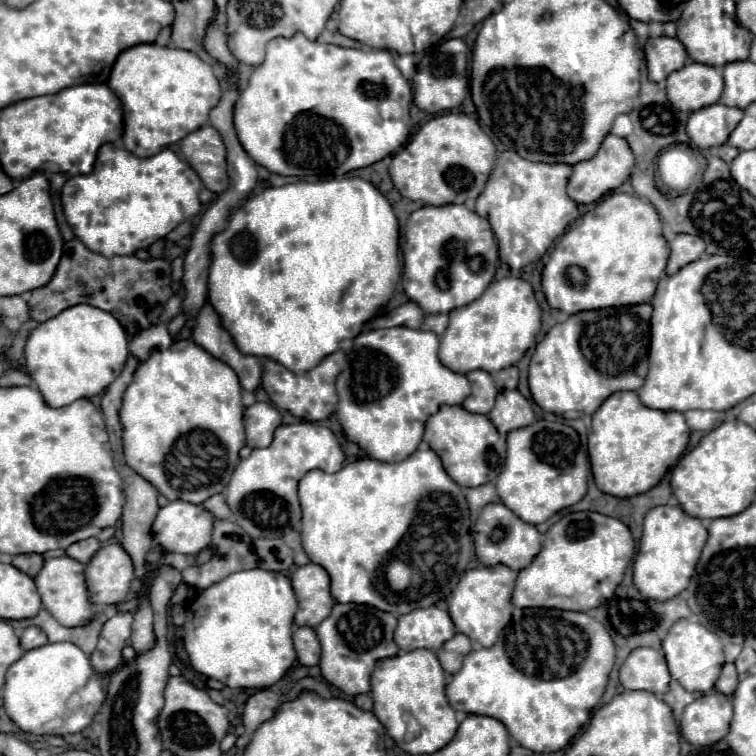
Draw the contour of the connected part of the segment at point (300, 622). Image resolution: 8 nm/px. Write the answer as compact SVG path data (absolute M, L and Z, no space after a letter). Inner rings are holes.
M306 564L292 572L290 580L298 598L296 626L316 628L320 620L328 618L328 612L336 604L330 594L330 576L318 564Z

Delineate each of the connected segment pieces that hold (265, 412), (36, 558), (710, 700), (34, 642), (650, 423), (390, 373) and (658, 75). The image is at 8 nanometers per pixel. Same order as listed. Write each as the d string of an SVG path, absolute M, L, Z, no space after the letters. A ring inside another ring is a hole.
M256 402L244 410L244 426L246 426L246 444L250 448L270 446L274 430L282 424L282 416L278 408L268 402Z
M20 554L20 556L12 558L12 566L20 568L28 576L36 576L40 572L42 564L44 564L44 558L40 554Z
M714 692L704 694L686 706L680 732L684 740L692 746L708 746L720 742L728 734L728 724L732 722L732 702L730 696Z
M28 626L28 628L22 632L22 636L20 636L20 646L22 646L24 650L32 650L32 648L44 646L46 642L48 642L48 640L46 640L44 632L42 632L40 628L36 628L36 626Z
M614 392L592 416L588 454L596 486L612 496L630 498L648 492L660 482L668 466L684 454L690 428L680 412L646 408L636 392Z
M398 326L398 328L386 328L386 330L370 330L370 332L362 332L360 336L354 338L354 348L352 352L348 354L348 360L350 360L350 384L348 388L338 388L338 420L348 436L350 442L358 444L368 456L372 456L374 460L388 460L388 462L396 462L396 460L406 460L416 448L418 444L422 442L422 434L424 434L424 422L428 420L428 416L436 414L440 406L444 404L450 404L450 406L460 406L466 398L468 398L468 392L470 392L470 384L466 380L464 374L456 374L452 370L448 370L446 366L440 364L438 360L438 336L434 332L424 332L424 330L412 330L412 328L404 328L404 326Z
M650 38L644 46L646 64L648 64L648 80L664 82L668 72L676 72L688 62L688 52L680 44L678 38Z

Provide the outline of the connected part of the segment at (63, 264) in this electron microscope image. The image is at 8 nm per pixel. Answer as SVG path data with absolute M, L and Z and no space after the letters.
M78 238L70 240L64 244L64 256L56 268L54 278L44 286L44 288L36 288L32 290L32 296L28 300L28 310L30 310L30 320L36 322L46 322L50 318L54 318L56 314L60 314L64 308L74 306L74 304L90 304L96 306L100 310L110 312L112 316L116 316L120 320L120 324L130 332L136 334L156 322L152 322L152 318L156 316L158 304L160 304L160 312L166 304L166 300L170 298L172 290L170 290L170 262L166 260L140 260L136 256L112 256L106 258L102 254L96 254L92 250L88 250L82 242L76 242Z

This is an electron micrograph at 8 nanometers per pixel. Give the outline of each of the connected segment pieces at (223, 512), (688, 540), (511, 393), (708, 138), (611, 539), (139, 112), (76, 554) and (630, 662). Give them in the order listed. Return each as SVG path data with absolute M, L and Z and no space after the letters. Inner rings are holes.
M224 494L210 496L202 506L208 508L208 512L212 512L212 516L214 516L216 520L226 520L226 518L232 516L232 512L230 512L230 508L228 508L228 504L226 504L226 500L224 500Z
M656 506L644 518L644 530L638 546L638 554L632 566L632 580L634 588L650 600L666 602L684 588L692 578L700 552L708 540L708 532L698 518L684 514L678 506Z
M504 390L498 394L488 418L494 422L500 434L508 434L512 428L524 428L532 424L534 412L530 402L518 390Z
M712 104L698 112L692 112L686 122L686 132L692 146L706 150L722 146L740 122L744 112L740 108L728 108L724 104Z
M574 512L560 518L544 538L536 560L520 570L518 592L512 604L518 608L558 608L588 612L614 597L624 570L634 558L634 540L626 524L598 512Z
M138 44L124 50L114 62L108 86L122 102L124 146L132 154L154 156L208 122L208 112L220 100L220 82L214 66L190 50L158 44Z
M88 538L88 540L80 540L80 542L72 544L72 546L66 550L66 554L68 554L70 558L80 560L82 564L86 564L86 562L100 550L100 546L102 546L102 544L100 544L96 538Z
M636 648L620 666L620 684L626 690L648 690L664 694L668 690L670 672L662 650Z

